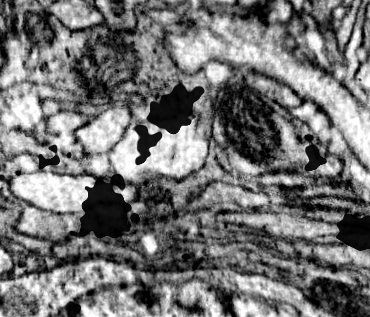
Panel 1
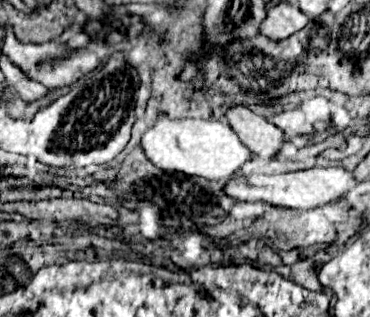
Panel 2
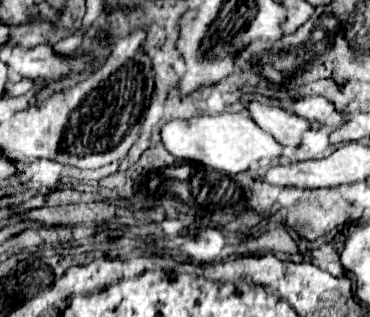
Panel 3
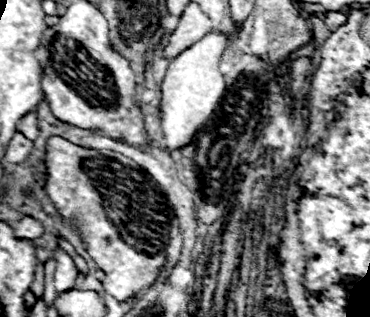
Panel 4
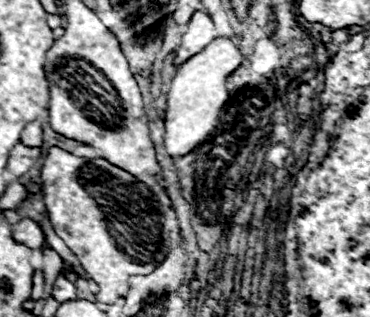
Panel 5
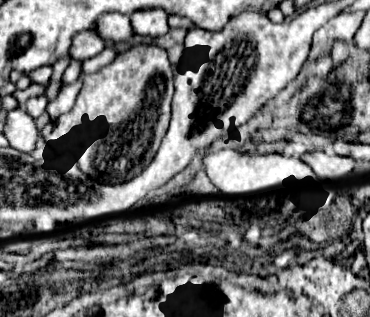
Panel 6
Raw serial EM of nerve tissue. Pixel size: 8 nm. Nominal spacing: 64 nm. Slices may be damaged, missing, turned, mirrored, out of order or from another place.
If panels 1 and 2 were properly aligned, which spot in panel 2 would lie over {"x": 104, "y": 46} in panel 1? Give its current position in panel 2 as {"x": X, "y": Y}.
{"x": 248, "y": 44}

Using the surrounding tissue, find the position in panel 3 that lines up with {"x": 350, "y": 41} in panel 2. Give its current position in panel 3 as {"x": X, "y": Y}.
{"x": 356, "y": 22}

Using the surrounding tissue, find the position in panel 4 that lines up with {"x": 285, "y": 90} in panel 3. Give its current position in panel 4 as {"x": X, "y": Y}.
{"x": 151, "y": 25}

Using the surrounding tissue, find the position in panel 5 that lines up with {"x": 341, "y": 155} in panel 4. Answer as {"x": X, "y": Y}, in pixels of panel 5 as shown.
{"x": 339, "y": 174}

